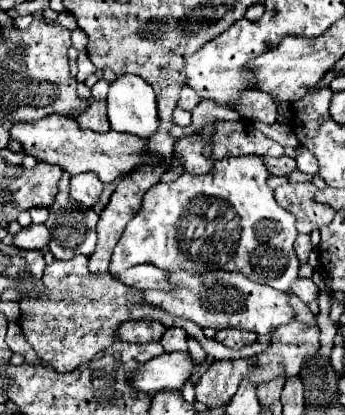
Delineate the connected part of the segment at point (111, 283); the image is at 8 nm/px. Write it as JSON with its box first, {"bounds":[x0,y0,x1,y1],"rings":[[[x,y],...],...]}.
{"bounds":[20,256,246,372],"rings":[[[74,256],[72,260],[54,260],[46,266],[44,276],[44,290],[36,298],[24,296],[20,300],[20,326],[26,334],[26,340],[32,344],[36,354],[46,362],[52,364],[58,372],[72,372],[80,364],[92,360],[92,356],[108,344],[112,344],[112,332],[122,322],[128,320],[144,320],[154,318],[162,322],[166,328],[172,324],[180,324],[196,342],[204,348],[204,352],[216,360],[230,360],[230,358],[246,358],[242,350],[230,350],[216,342],[214,338],[206,338],[202,328],[192,324],[190,320],[176,320],[176,316],[168,316],[150,304],[144,304],[142,292],[136,288],[128,288],[116,278],[104,274],[88,272],[88,256]]]}

